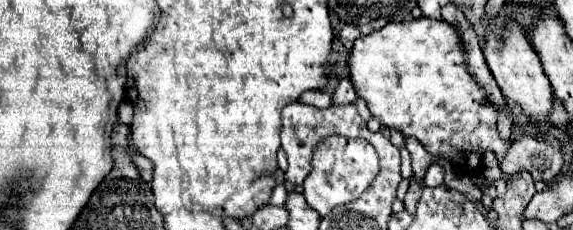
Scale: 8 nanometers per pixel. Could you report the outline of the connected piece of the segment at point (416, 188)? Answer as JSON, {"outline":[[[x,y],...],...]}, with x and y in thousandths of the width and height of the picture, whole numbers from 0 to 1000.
{"outline":[[[719,770],[719,778],[716,778],[712,839],[709,839],[709,857],[705,857],[705,900],[709,900],[716,926],[726,926],[726,891],[729,891],[729,874],[733,874],[736,830],[740,830],[740,804]]]}

